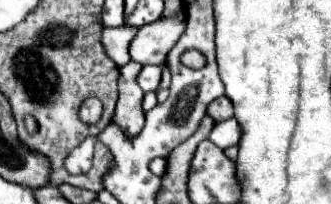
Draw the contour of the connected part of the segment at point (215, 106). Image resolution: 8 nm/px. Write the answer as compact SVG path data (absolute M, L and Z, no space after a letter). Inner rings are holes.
M221 96L217 100L213 100L207 108L207 114L213 116L215 122L221 122L225 118L231 118L235 112L233 112L233 102L227 98L227 96Z

